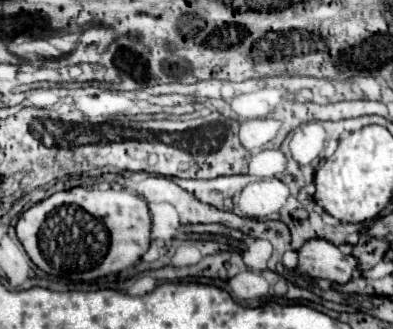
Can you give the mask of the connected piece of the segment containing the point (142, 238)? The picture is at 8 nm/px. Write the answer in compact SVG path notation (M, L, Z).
M74 187L24 211L16 235L38 269L68 281L94 281L116 275L142 257L150 245L150 213L146 201L126 189Z

